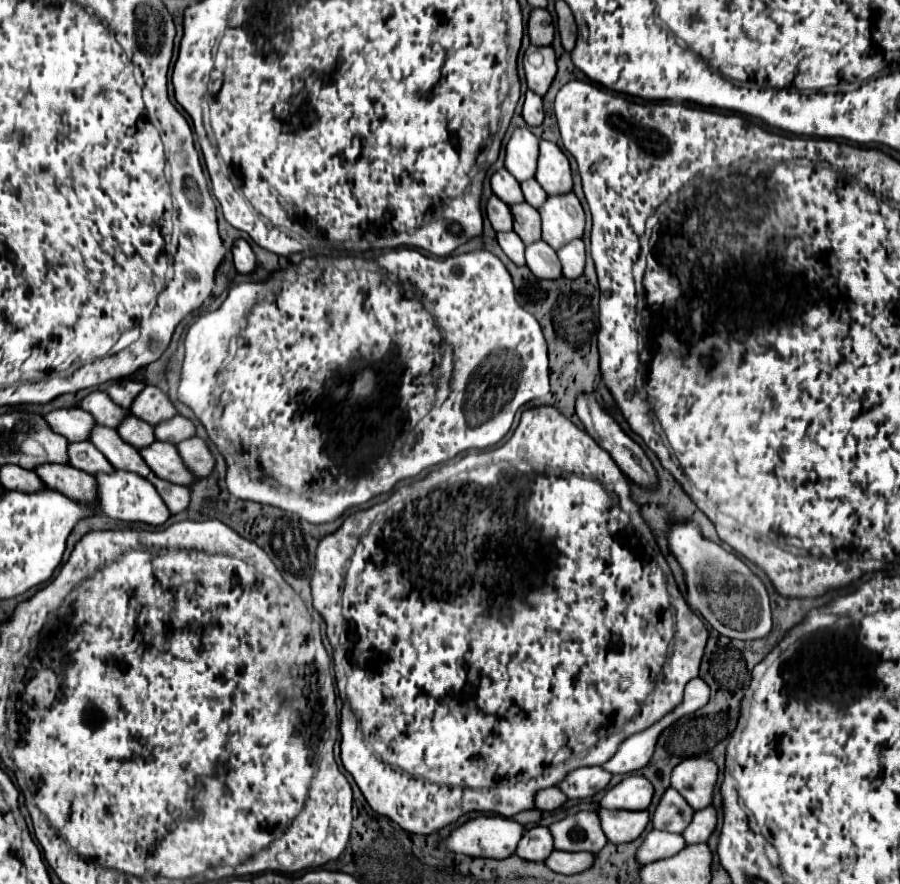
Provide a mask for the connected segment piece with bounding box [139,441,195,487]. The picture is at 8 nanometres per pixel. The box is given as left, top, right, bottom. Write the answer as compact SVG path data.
M155 441L155 443L139 449L139 453L157 477L177 483L177 485L187 485L187 487L195 481L193 475L183 467L183 461L179 459L175 445Z

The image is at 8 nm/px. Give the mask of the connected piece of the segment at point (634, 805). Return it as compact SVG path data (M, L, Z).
M631 775L625 777L615 787L607 789L603 799L599 801L605 809L627 809L627 811L639 811L647 809L653 799L653 787L645 777Z

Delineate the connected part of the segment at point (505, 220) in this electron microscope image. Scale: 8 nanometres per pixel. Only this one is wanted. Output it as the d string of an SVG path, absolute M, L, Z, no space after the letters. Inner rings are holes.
M491 195L487 201L487 217L495 231L509 231L513 227L511 211L497 195Z

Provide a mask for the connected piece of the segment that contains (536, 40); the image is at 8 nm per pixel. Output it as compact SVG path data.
M531 9L527 33L533 45L551 45L555 29L553 29L551 15L547 9Z

